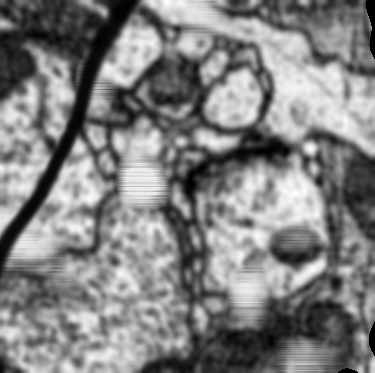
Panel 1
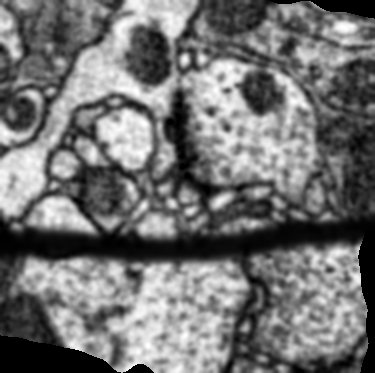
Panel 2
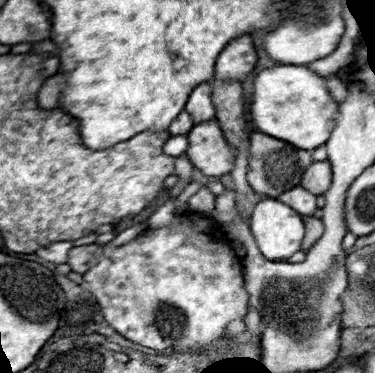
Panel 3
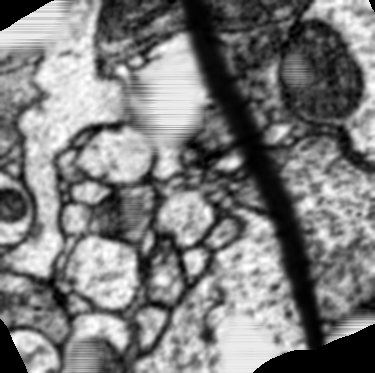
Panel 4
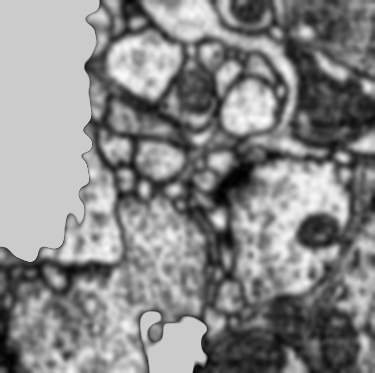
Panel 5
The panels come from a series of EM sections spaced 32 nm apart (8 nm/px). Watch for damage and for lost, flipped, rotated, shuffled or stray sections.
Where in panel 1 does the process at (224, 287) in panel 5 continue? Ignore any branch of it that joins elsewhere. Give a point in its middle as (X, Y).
(214, 305)

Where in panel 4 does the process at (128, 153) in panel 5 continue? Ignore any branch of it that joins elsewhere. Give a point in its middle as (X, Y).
(196, 260)

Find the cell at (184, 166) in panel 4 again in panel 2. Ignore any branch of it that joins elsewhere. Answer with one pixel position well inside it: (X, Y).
(137, 57)

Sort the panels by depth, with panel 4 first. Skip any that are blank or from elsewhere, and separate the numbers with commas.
4, 1, 2, 3, 5

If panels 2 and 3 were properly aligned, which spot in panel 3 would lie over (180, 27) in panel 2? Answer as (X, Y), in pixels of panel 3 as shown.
(270, 339)

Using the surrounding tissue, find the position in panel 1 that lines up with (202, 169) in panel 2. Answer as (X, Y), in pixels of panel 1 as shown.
(210, 182)

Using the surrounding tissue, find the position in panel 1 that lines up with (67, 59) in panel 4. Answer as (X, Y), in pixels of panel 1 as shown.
(339, 98)

